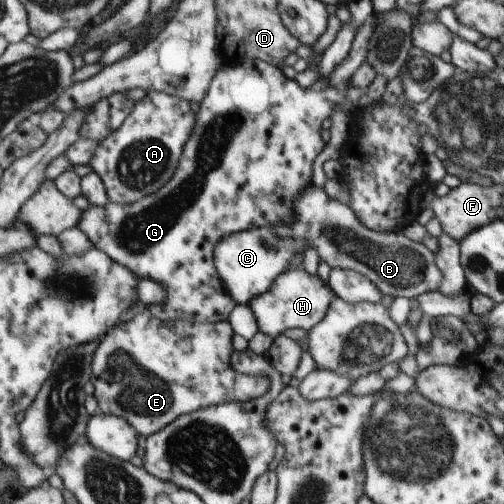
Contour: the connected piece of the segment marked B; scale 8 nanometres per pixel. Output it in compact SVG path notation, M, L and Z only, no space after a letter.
M312 186L296 201L296 215L298 219L292 225L273 226L276 233L283 238L295 239L299 243L307 243L316 247L319 258L328 262L332 268L349 269L368 278L382 294L401 297L404 300L423 294L423 292L437 291L443 272L436 265L434 254L422 243L411 241L403 233L377 232L365 228L353 215L348 204L342 204L327 196L327 192Z

